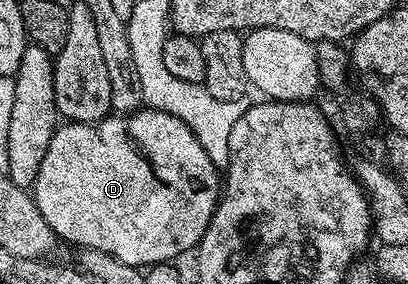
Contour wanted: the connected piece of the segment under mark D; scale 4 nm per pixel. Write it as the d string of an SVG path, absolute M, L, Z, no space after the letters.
M140 107L133 113L126 115L108 115L102 121L94 125L77 125L63 123L58 126L52 138L49 139L48 150L41 160L40 170L37 171L33 186L35 206L45 215L45 223L55 232L60 242L68 241L79 249L96 249L105 251L105 255L113 255L113 259L119 259L121 263L129 263L136 267L160 265L162 261L174 262L175 257L187 253L198 246L199 240L205 235L205 231L211 222L211 216L215 214L215 208L219 206L221 196L221 173L214 163L205 155L205 149L197 143L197 137L193 135L185 123L173 115L156 109Z

